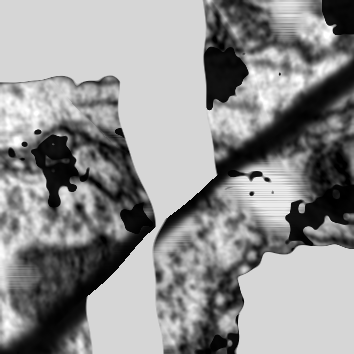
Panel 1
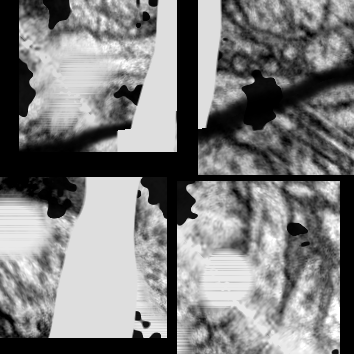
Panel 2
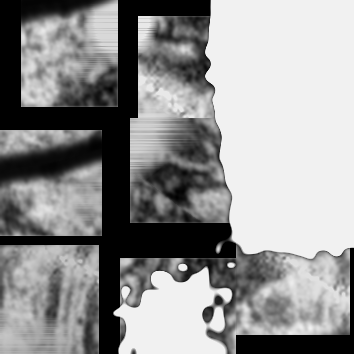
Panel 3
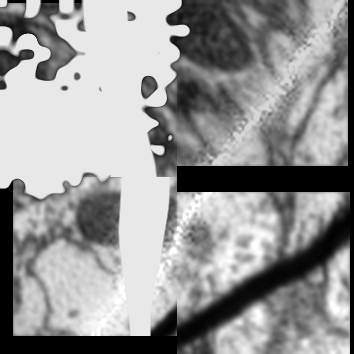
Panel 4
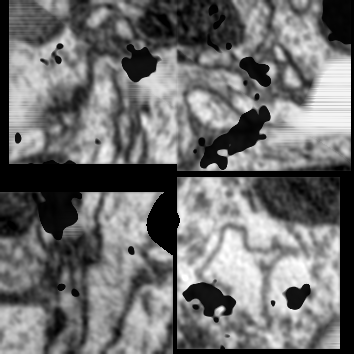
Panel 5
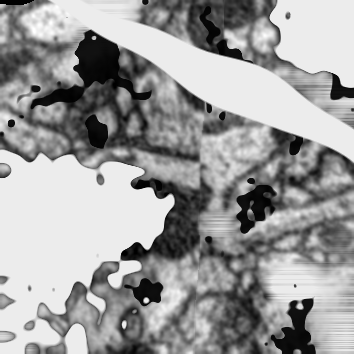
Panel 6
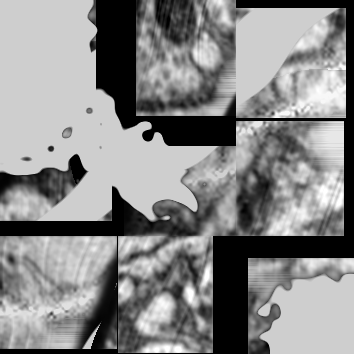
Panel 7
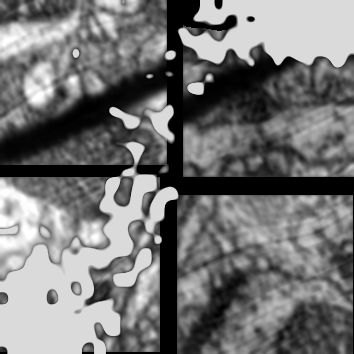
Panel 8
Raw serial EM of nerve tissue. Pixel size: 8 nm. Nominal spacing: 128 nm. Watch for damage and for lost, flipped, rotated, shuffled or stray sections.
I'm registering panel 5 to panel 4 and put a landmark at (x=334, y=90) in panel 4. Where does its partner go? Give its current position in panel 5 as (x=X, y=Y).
(x=95, y=281)

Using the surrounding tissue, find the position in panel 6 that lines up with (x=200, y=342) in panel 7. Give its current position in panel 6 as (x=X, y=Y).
(x=126, y=139)

